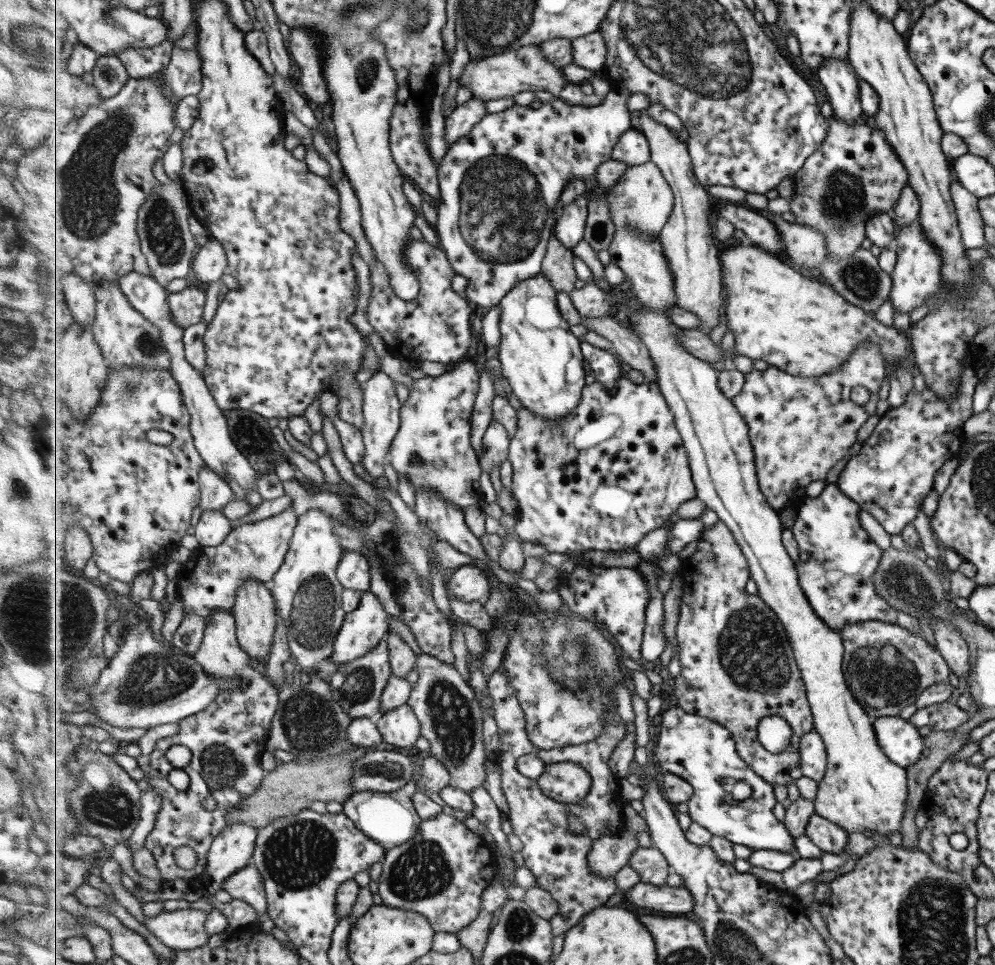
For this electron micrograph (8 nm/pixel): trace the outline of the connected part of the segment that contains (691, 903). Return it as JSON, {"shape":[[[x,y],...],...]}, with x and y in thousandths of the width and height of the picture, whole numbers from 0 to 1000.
{"shape":[[[644,913],[626,930],[651,944],[666,945],[667,948],[694,948],[698,943],[698,927],[690,919],[658,918]]]}

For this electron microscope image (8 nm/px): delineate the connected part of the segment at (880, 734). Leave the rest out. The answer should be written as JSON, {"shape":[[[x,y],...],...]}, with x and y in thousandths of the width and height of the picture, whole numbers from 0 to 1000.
{"shape":[[[903,742],[876,746],[881,772],[894,790],[905,796],[918,793],[928,778],[928,764],[922,754]]]}

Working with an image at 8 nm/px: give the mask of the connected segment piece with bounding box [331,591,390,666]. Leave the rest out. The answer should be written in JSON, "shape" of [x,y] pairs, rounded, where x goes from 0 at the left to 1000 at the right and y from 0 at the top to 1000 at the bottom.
{"shape":[[[369,612],[363,627],[350,634],[333,683],[341,690],[363,683],[391,658],[391,636],[381,618]]]}

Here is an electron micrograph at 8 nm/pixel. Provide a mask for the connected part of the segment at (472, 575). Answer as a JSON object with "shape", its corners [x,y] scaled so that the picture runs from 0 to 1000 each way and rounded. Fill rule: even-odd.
{"shape":[[[464,585],[455,593],[451,605],[449,605],[448,613],[451,613],[451,621],[461,621],[466,624],[475,624],[475,622],[478,622],[483,624],[483,626],[487,626],[487,622],[491,620],[493,613],[493,600],[479,585]]]}

